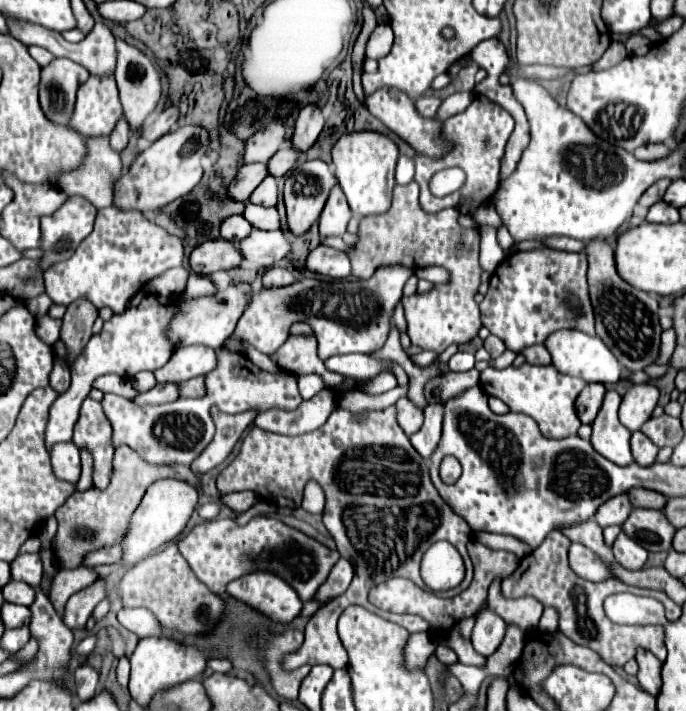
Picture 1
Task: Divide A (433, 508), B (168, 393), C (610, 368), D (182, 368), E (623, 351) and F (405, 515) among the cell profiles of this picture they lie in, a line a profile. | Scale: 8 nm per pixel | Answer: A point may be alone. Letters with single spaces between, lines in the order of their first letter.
A F
B
C
D
E

